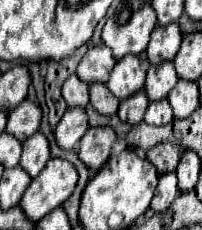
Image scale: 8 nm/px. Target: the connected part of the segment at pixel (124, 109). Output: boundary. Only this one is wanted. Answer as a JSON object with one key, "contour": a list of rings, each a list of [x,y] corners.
{"contour":[[[139,90],[135,92],[133,96],[129,96],[127,100],[121,100],[119,104],[119,118],[123,122],[131,122],[131,124],[137,124],[143,120],[143,114],[147,110],[147,104],[149,104],[149,98],[145,94],[145,90]]]}

